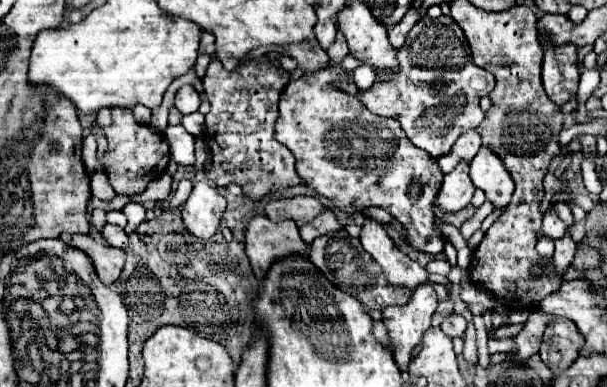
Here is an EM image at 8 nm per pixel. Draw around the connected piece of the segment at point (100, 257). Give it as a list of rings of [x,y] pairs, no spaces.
[[[75,233],[71,237],[69,245],[83,251],[93,261],[93,267],[105,285],[111,285],[115,281],[115,277],[121,275],[123,249],[103,245],[93,235],[81,235],[81,233]]]

